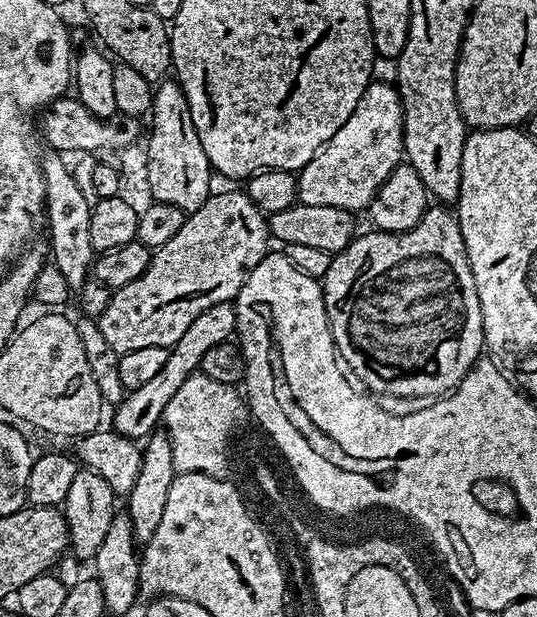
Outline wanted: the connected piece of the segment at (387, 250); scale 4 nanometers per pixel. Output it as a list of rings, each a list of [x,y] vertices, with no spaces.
[[[431,205],[427,209],[426,215],[420,220],[420,224],[403,234],[389,234],[383,230],[376,229],[371,229],[369,231],[370,234],[362,235],[361,233],[358,237],[355,237],[354,241],[350,242],[348,248],[344,248],[339,254],[331,257],[328,272],[320,280],[322,299],[326,305],[326,315],[330,321],[330,331],[334,337],[334,348],[338,352],[339,359],[348,367],[349,373],[371,395],[382,396],[378,394],[387,394],[390,398],[437,400],[453,392],[464,381],[467,374],[474,369],[479,359],[483,357],[482,346],[484,347],[486,342],[486,333],[482,327],[480,296],[476,292],[476,280],[470,271],[468,252],[464,244],[464,236],[458,227],[457,217],[451,211],[449,214],[446,210],[449,209],[445,205]]]

